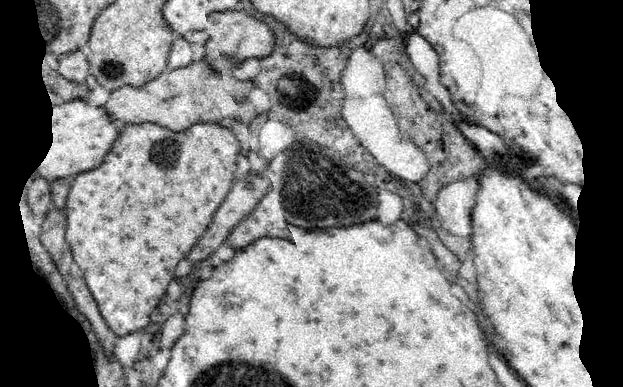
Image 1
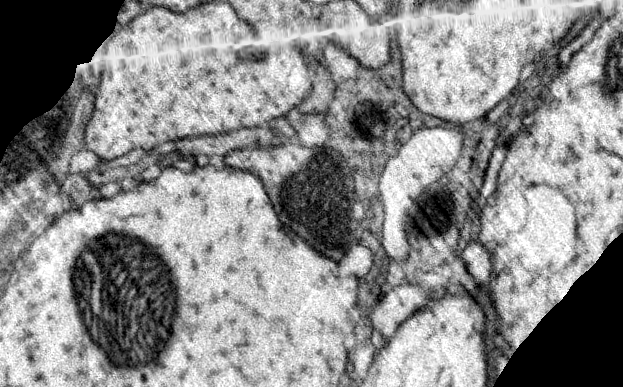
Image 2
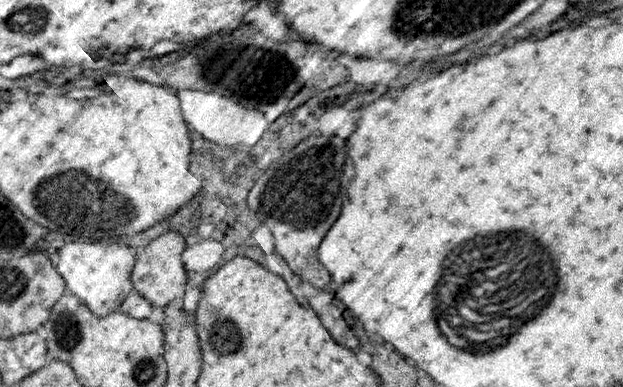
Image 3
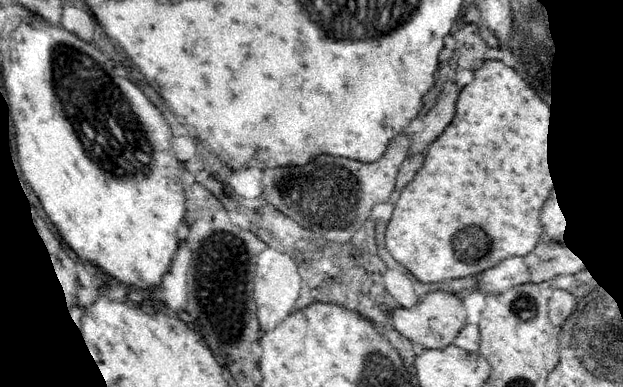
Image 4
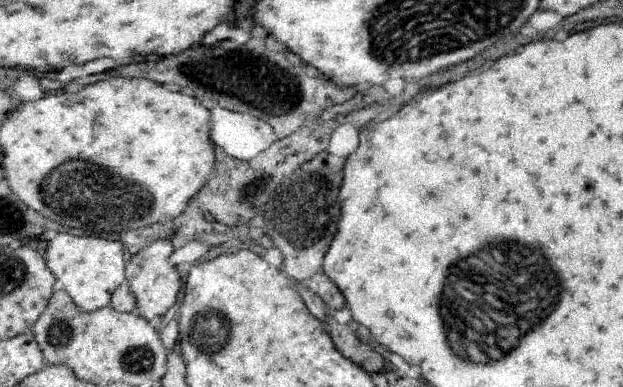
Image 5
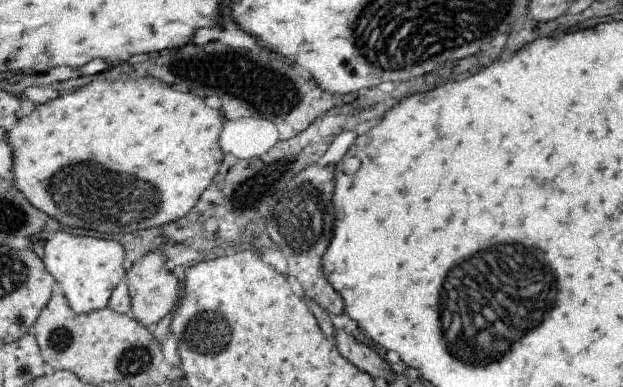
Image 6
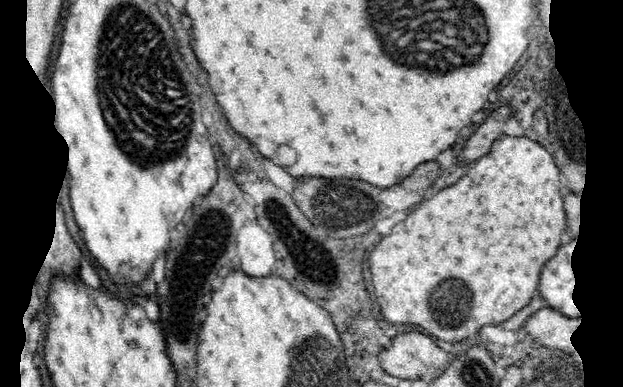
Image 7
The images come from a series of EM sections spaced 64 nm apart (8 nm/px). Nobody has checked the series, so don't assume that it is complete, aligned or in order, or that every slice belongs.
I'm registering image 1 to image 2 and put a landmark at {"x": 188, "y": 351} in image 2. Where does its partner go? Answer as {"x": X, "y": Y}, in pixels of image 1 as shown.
{"x": 329, "y": 386}

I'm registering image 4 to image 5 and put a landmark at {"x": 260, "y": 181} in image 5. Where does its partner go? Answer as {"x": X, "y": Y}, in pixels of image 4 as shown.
{"x": 316, "y": 246}

